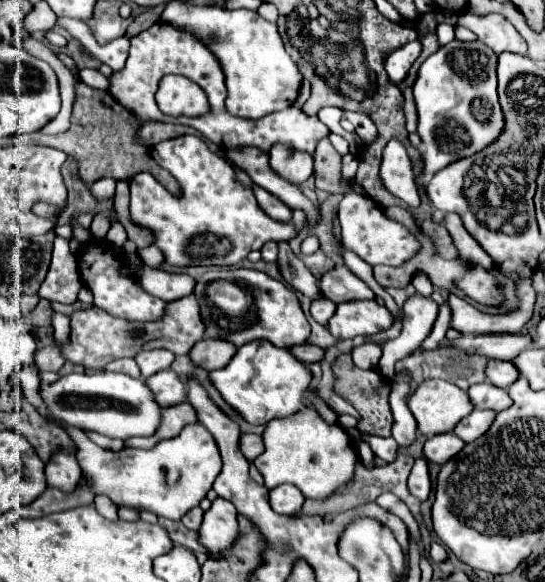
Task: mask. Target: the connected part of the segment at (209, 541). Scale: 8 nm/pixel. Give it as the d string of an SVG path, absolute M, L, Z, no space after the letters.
M217 498L205 512L197 540L209 556L219 556L223 550L229 550L235 544L239 538L237 518L237 509L224 498Z

